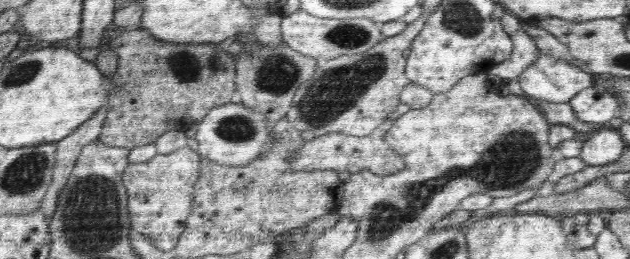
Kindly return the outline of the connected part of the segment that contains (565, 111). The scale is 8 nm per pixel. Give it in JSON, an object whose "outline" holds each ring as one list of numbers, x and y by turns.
{"outline":[[529,97,529,102,533,103,533,106,545,115,550,125,565,125,577,132,583,133,591,132,595,129,602,130,605,127,605,125,579,122,579,118,575,116,575,111,571,108,570,102,553,103,539,100,535,97]]}

